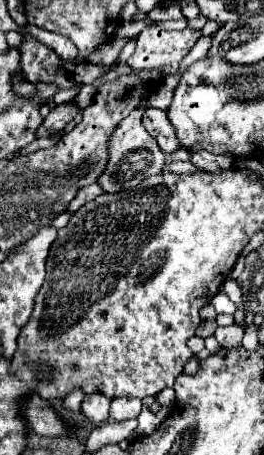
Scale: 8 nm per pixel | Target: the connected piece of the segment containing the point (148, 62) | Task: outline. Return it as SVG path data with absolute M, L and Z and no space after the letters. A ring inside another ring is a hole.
M145 27L137 35L137 47L127 61L133 69L155 69L161 67L165 73L179 69L179 61L199 39L197 29L163 31L159 27Z

